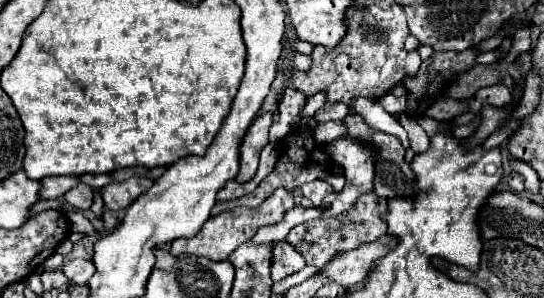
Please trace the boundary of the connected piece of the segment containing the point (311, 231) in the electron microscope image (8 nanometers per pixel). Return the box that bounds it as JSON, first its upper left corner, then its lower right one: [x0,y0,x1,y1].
[287,194,387,268]

